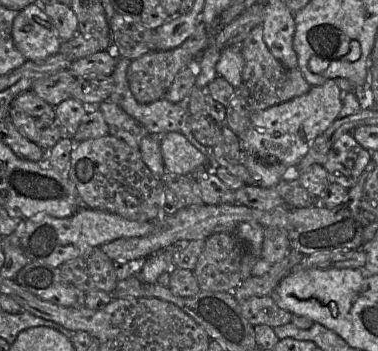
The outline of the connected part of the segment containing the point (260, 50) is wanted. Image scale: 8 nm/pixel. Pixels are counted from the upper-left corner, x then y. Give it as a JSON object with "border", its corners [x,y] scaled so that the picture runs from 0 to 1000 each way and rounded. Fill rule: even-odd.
{"border":[[[675,74],[635,125],[646,168],[640,234],[598,305],[598,359],[630,390],[659,368],[672,325],[810,268],[825,242],[788,194],[762,194],[714,148],[696,108],[696,74]]]}

